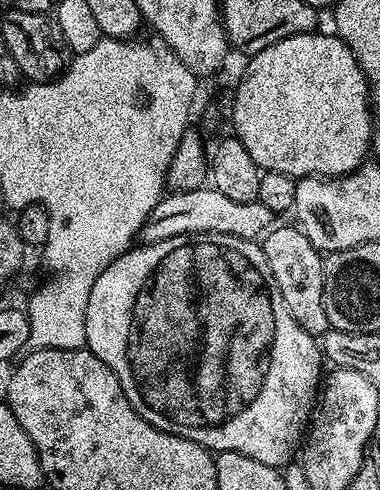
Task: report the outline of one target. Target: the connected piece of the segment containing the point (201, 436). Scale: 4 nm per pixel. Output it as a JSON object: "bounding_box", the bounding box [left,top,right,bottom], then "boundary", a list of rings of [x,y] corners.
{"bounding_box":[85,233,323,469],"boundary":[[[211,233],[208,237],[180,235],[158,243],[130,246],[118,259],[113,259],[111,265],[99,273],[95,285],[91,285],[85,324],[85,347],[92,355],[99,357],[99,361],[106,363],[115,377],[119,377],[119,385],[123,385],[123,393],[127,401],[131,401],[135,413],[139,413],[143,421],[155,425],[155,429],[187,437],[187,441],[195,441],[214,453],[243,453],[243,457],[255,457],[255,461],[263,461],[263,465],[278,469],[284,468],[292,460],[289,459],[292,455],[294,458],[323,383],[323,351],[318,340],[307,334],[295,317],[287,313],[287,305],[283,305],[283,293],[279,293],[279,285],[275,285],[275,277],[271,277],[271,265],[267,265],[267,257],[263,257],[260,242]]]}

